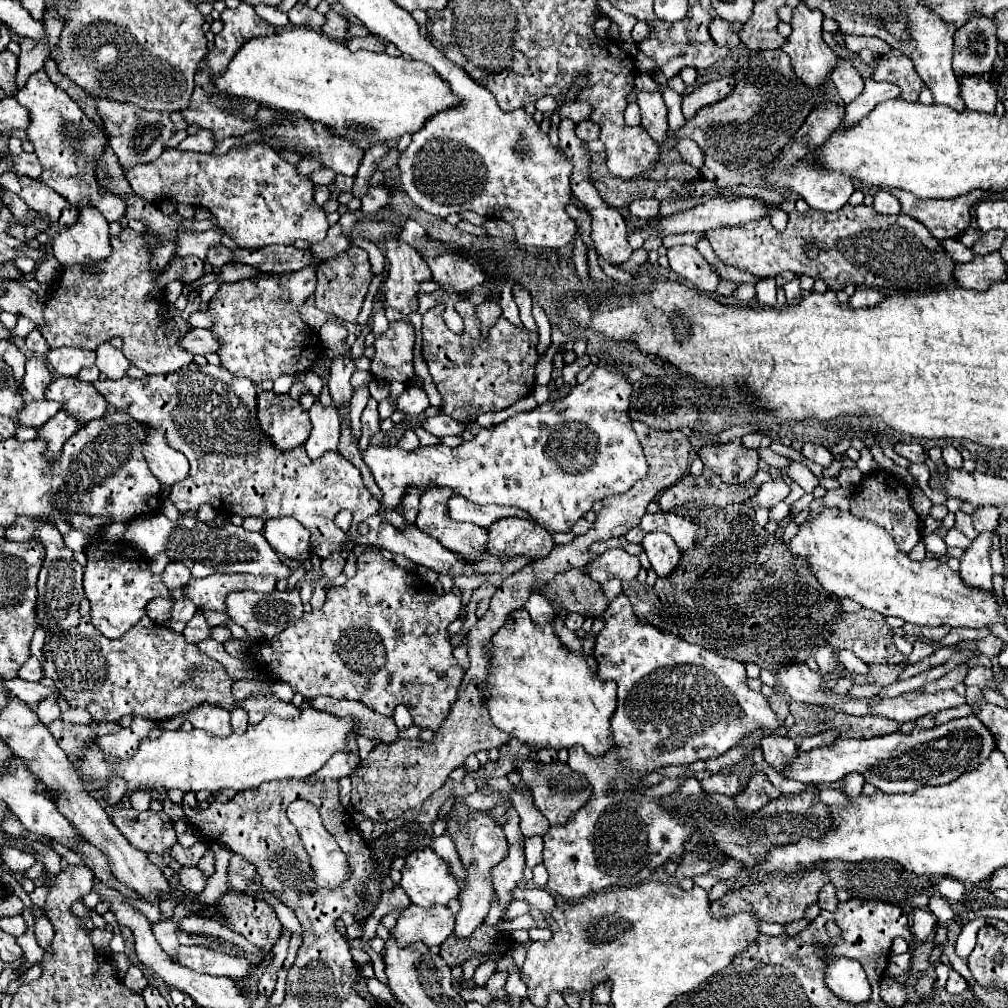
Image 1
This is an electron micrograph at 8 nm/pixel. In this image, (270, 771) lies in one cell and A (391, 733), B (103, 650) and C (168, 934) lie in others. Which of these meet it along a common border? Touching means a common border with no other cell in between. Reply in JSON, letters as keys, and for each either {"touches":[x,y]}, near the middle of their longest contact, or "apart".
{"A":{"touches":[335,715]},"B":{"touches":[276,716]},"C":"apart"}

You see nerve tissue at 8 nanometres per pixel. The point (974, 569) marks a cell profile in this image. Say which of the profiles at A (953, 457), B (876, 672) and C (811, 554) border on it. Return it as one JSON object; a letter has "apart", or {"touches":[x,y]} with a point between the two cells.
{"A":"apart","B":"apart","C":{"touches":[971,586]}}

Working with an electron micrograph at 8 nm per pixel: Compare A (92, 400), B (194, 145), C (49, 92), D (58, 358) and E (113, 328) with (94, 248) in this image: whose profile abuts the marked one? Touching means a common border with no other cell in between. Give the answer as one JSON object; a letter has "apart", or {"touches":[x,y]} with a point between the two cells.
{"A":"apart","B":"apart","C":{"touches":[97,210]},"D":"apart","E":{"touches":[108,256]}}

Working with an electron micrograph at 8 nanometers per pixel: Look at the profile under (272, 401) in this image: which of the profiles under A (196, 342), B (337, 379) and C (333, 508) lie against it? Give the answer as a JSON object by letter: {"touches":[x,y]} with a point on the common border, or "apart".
{"A":"apart","B":"apart","C":{"touches":[265,431]}}

